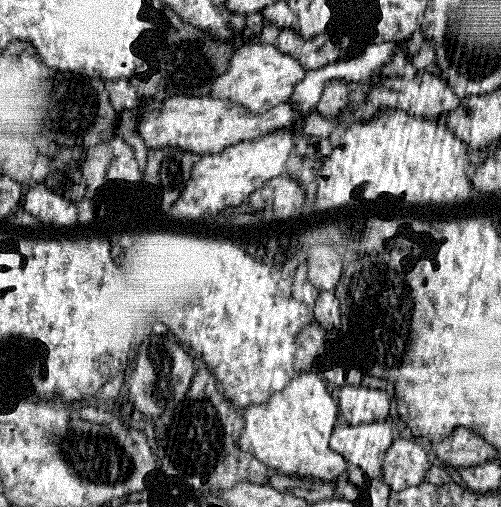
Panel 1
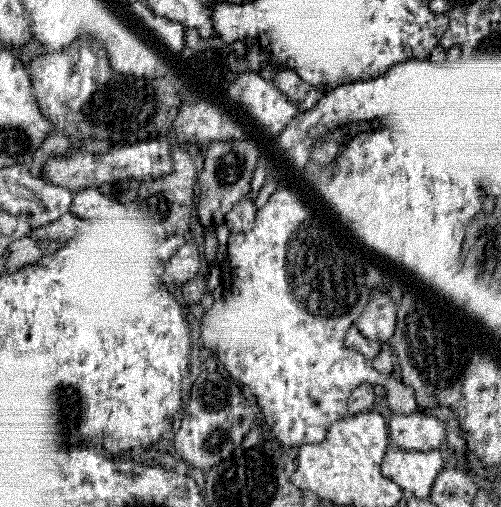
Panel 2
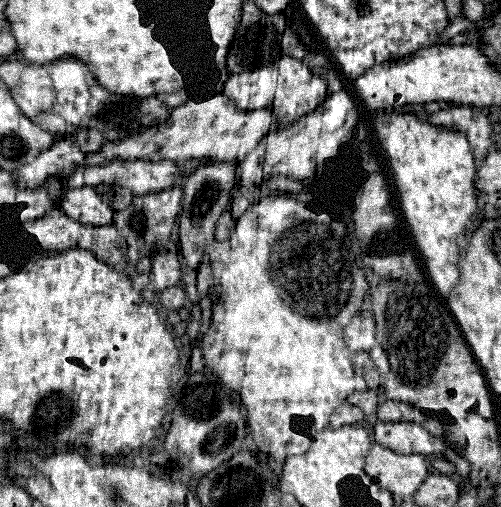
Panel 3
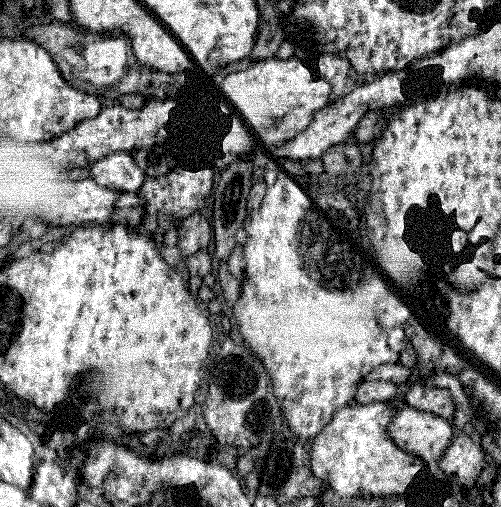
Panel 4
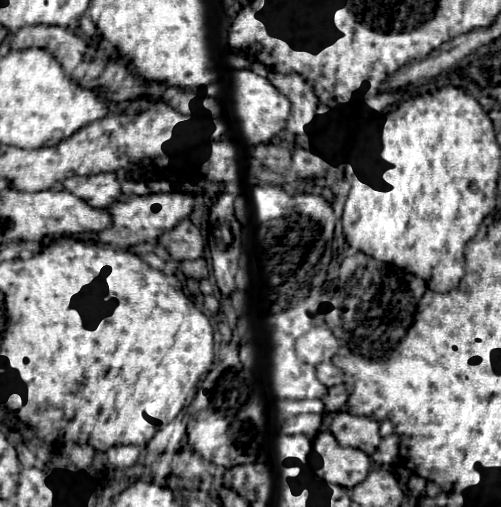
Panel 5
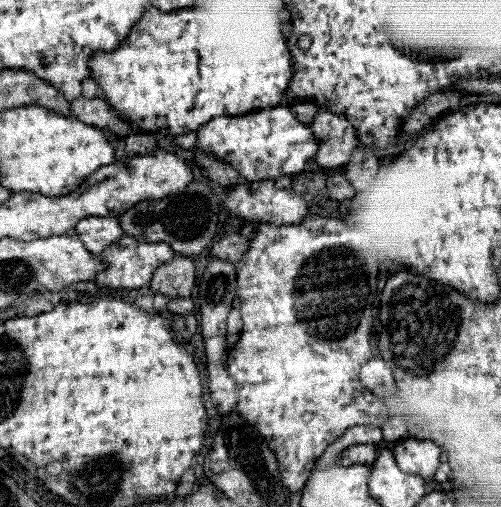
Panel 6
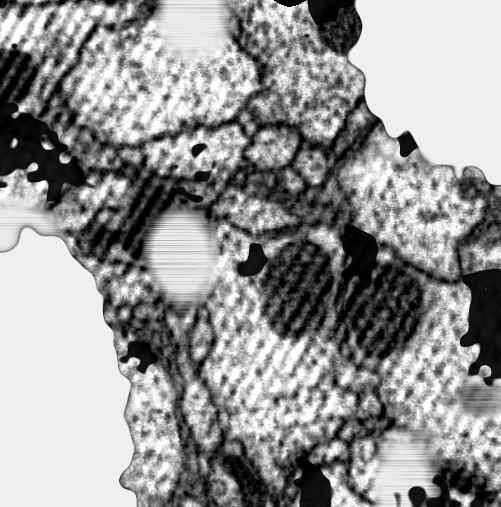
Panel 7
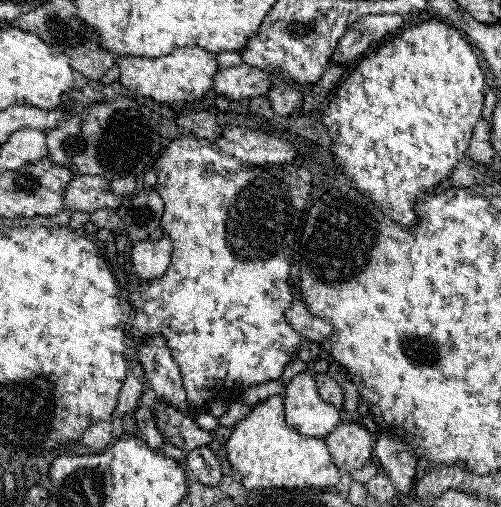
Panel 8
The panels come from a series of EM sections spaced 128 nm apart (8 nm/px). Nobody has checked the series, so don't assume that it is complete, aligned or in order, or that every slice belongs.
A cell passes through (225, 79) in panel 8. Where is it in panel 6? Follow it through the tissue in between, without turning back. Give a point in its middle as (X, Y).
(337, 139)

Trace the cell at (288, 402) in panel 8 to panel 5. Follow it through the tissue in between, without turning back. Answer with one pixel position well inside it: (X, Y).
(345, 468)

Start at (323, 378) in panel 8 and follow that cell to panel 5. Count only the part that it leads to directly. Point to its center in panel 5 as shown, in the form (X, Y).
(354, 432)

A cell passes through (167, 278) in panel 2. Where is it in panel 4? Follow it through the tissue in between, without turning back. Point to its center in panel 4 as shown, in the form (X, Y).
(194, 234)

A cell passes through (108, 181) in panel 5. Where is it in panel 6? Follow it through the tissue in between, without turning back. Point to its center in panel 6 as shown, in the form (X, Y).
(97, 233)

